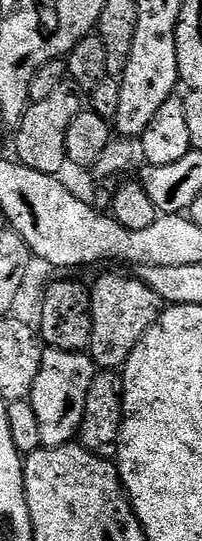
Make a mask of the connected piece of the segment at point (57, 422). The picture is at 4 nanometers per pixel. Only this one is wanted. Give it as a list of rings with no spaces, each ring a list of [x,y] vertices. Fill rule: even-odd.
[[[47,348],[40,365],[34,390],[28,402],[39,425],[41,444],[47,449],[60,449],[71,444],[79,436],[85,419],[86,401],[96,378],[96,366],[85,352],[69,353],[63,349]],[[50,361],[58,361],[53,365]]]

